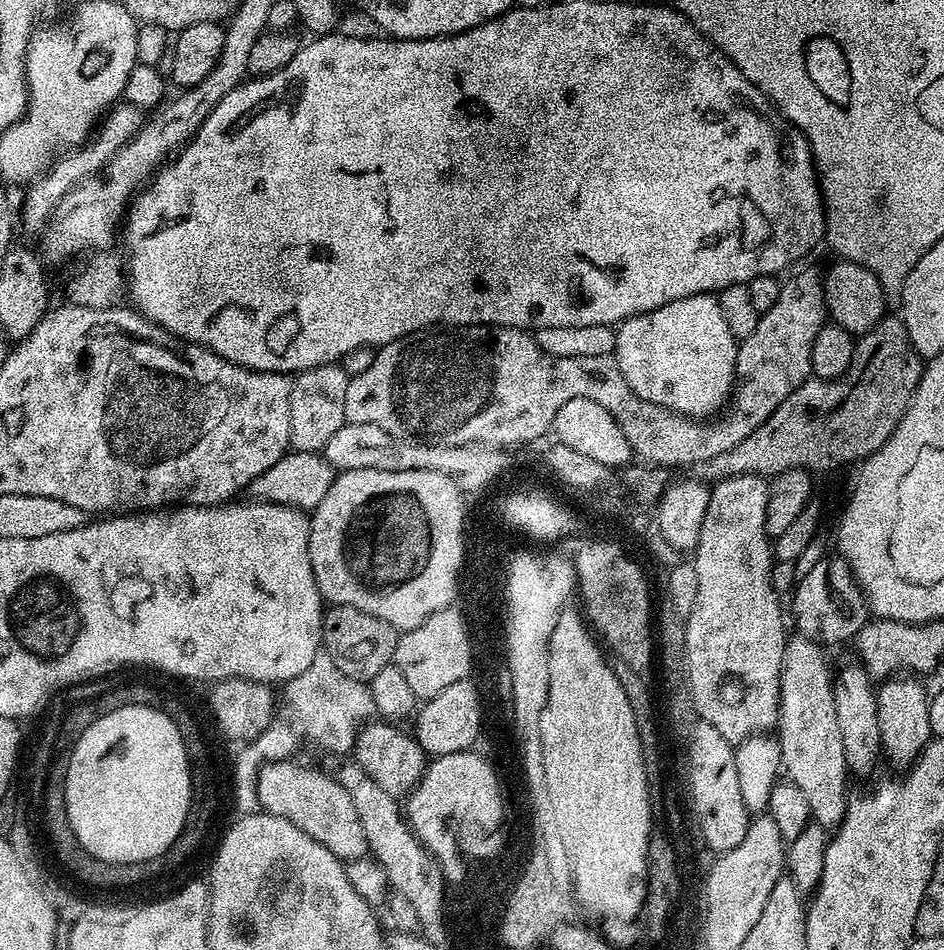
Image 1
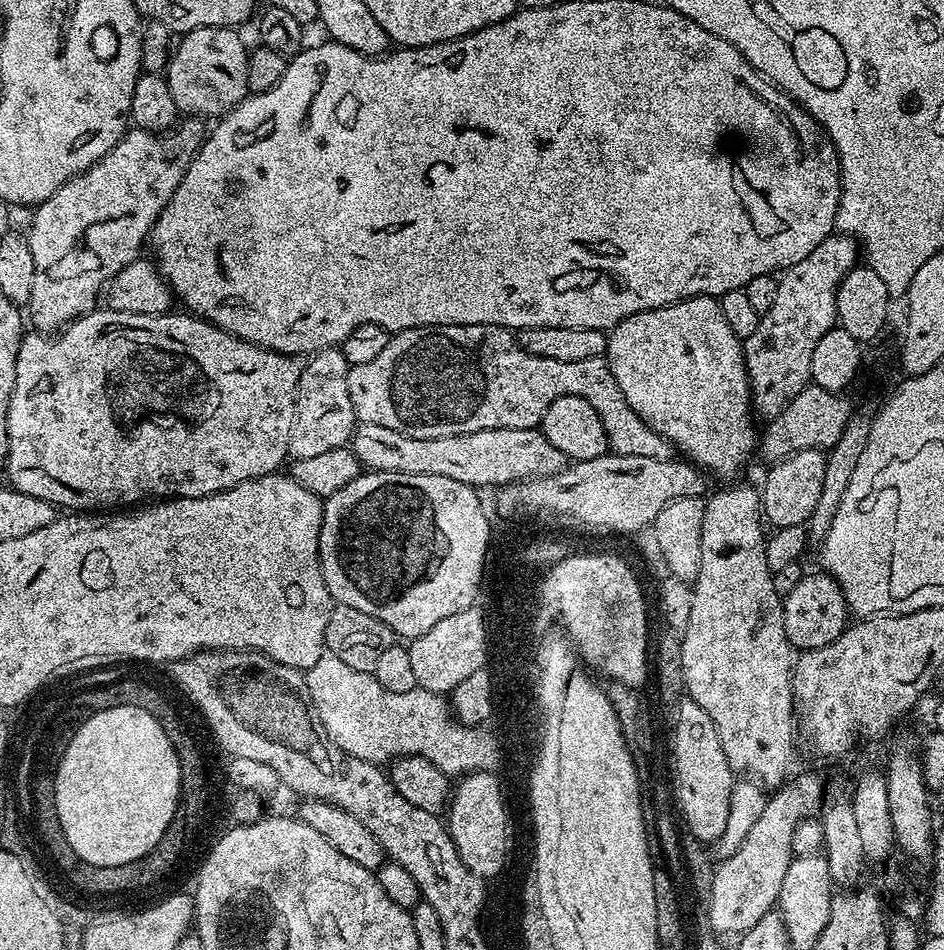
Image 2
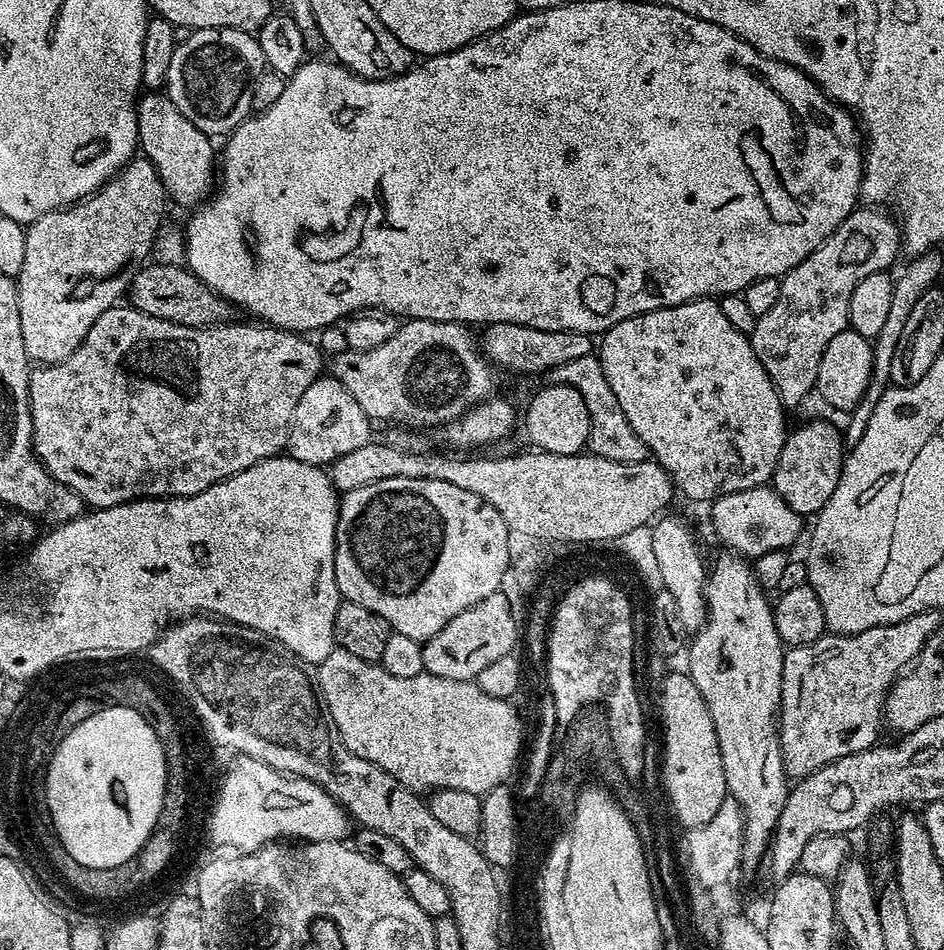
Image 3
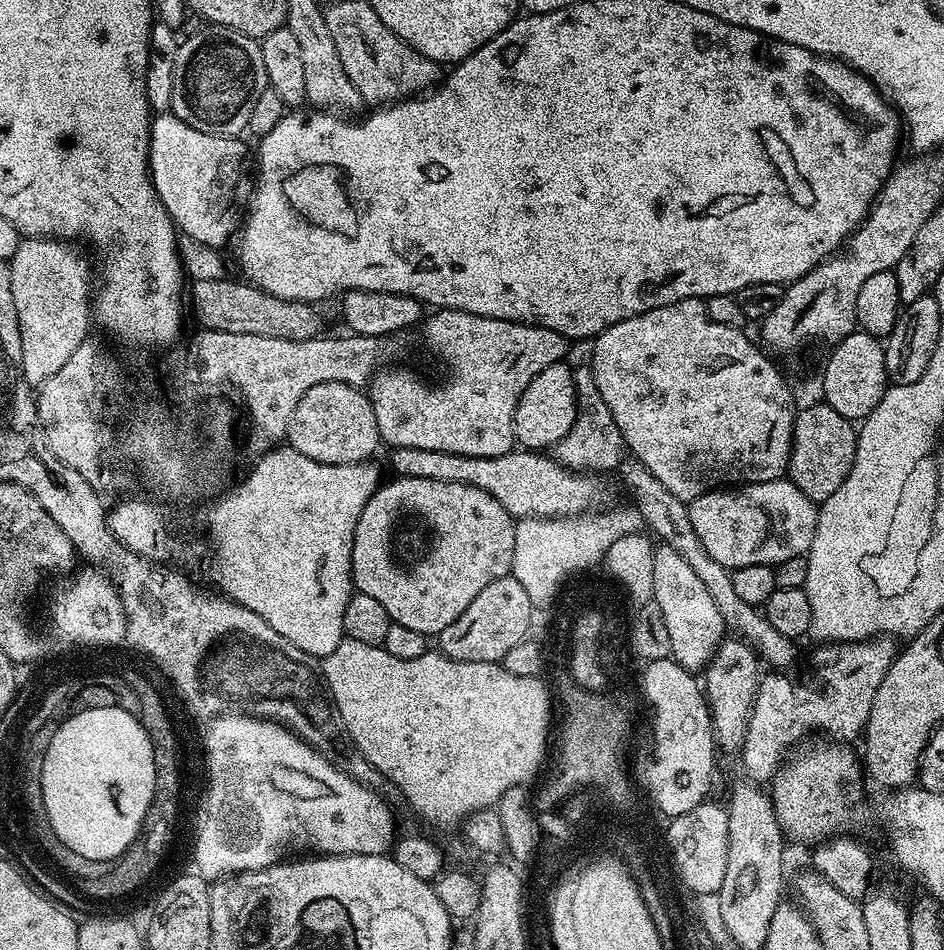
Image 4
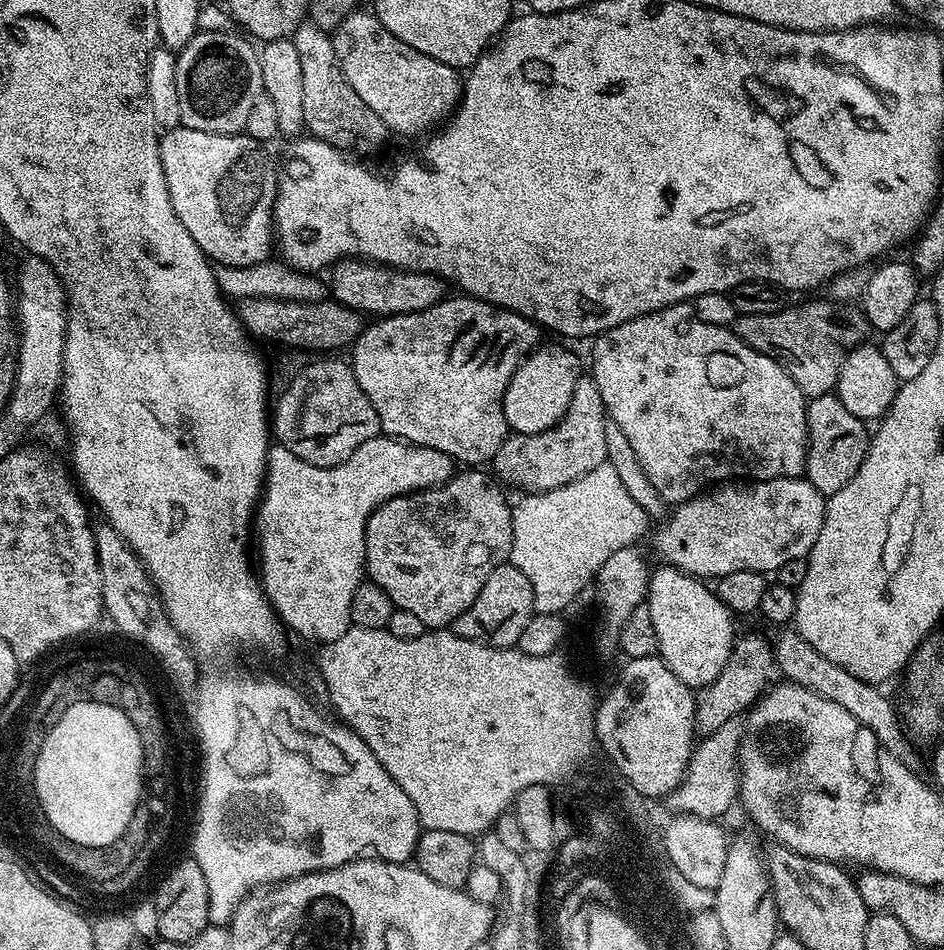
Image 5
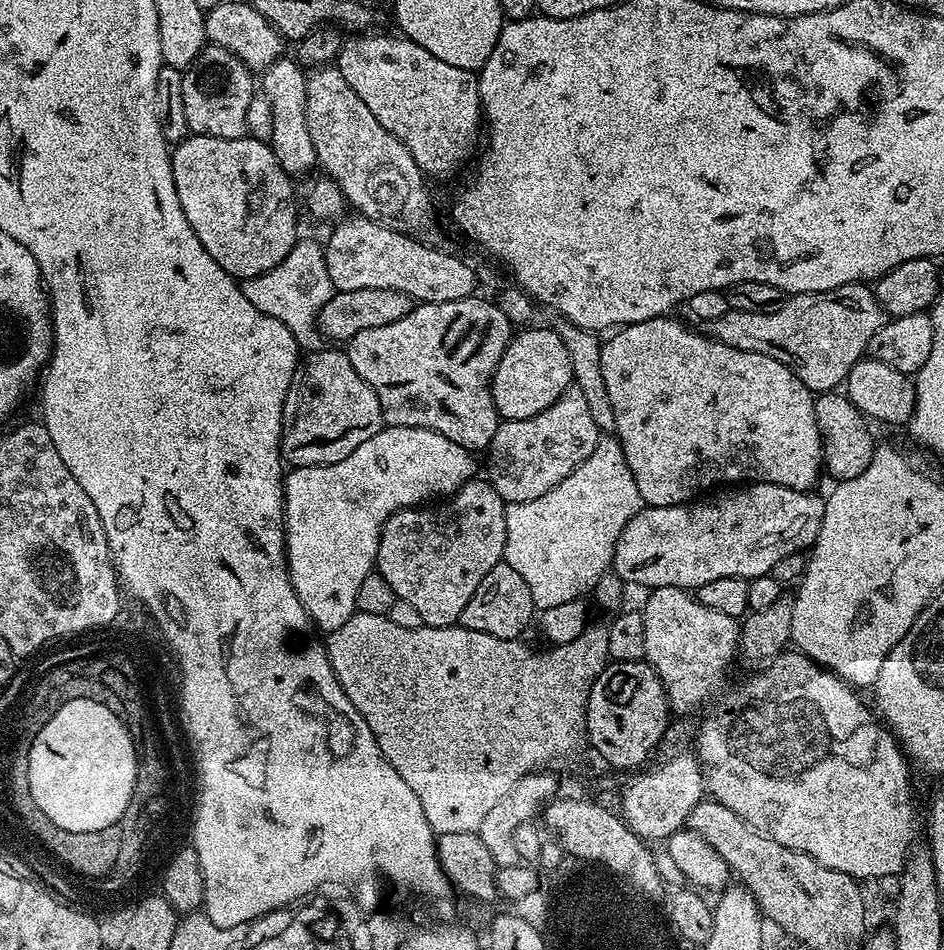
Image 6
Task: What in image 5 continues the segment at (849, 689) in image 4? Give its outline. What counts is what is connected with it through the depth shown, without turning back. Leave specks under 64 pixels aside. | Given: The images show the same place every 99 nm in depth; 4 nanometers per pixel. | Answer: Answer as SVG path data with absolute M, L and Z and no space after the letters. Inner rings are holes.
M736 720L726 722L722 730L703 737L693 747L692 759L688 762L688 771L685 772L679 786L670 794L670 801L677 809L677 813L686 816L701 816L703 820L716 820L727 810L731 804L735 805L740 790L740 777L738 775L738 753L742 747L742 735L740 736L739 723Z

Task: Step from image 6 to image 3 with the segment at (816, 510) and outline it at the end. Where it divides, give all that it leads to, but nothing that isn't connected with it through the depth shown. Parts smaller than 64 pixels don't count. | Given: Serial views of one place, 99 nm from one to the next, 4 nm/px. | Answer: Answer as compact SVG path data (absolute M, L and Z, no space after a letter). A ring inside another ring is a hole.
M770 486L723 493L711 501L710 508L712 508L712 528L716 531L717 538L728 547L725 549L729 553L745 558L755 558L767 552L783 552L791 549L791 544L799 538L804 524L806 528L805 517L790 510L790 506L786 506L784 499Z

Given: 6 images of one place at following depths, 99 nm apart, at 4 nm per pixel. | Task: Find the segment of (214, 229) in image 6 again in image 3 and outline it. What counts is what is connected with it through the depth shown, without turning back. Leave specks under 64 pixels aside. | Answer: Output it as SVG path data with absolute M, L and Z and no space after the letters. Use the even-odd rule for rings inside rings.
M148 90L139 97L136 117L140 135L139 151L158 170L169 197L175 203L177 200L180 204L191 206L207 201L213 191L214 173L218 168L218 152L212 149L213 137L198 130L198 126L181 114L178 106L174 106L168 95L160 90Z

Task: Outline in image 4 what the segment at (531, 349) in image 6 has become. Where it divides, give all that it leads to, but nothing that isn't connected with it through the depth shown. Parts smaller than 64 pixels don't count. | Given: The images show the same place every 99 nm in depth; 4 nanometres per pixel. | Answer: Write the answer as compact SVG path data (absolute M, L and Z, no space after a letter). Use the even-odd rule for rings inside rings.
M561 362L554 366L546 366L526 390L522 390L522 398L518 398L518 406L514 410L514 430L516 442L524 450L552 450L556 443L566 434L570 434L570 426L576 421L576 378L573 369Z

